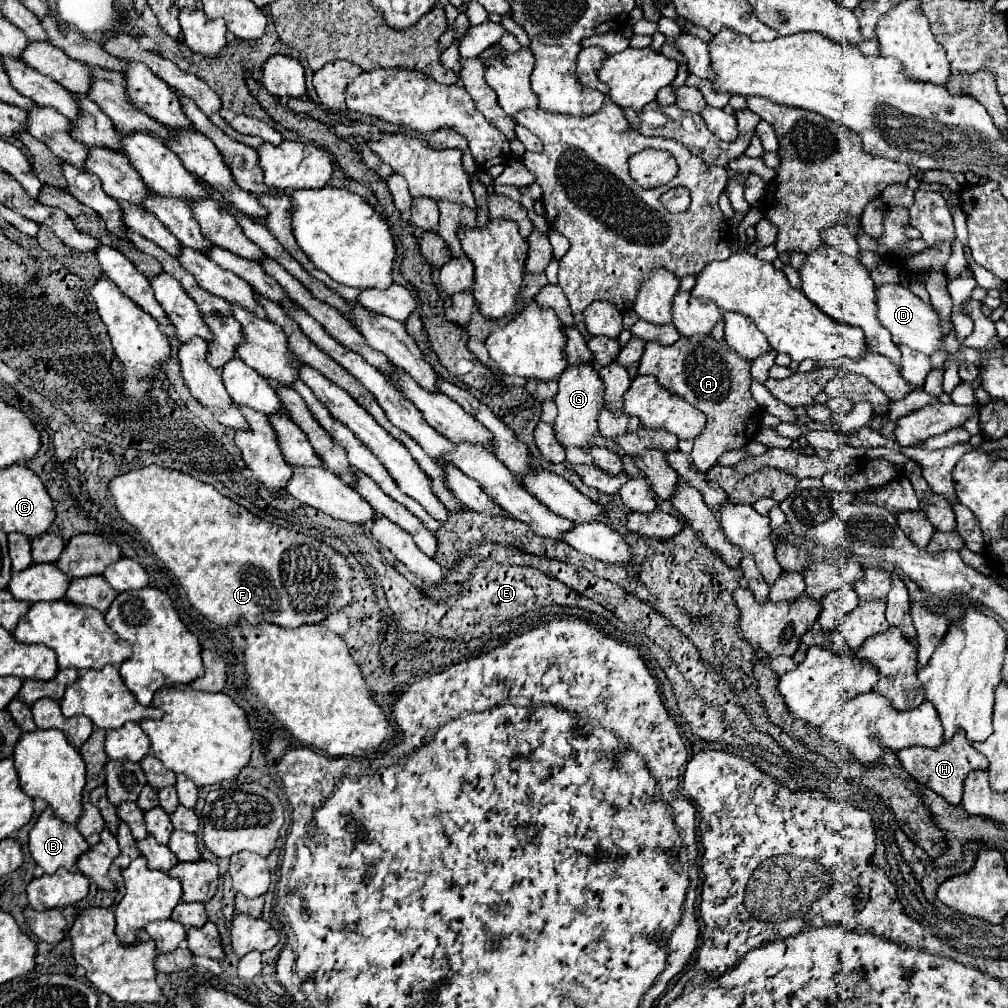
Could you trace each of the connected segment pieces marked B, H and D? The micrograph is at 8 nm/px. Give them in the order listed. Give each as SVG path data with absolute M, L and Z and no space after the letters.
M50 806L42 812L30 832L32 858L46 874L54 874L58 868L72 870L78 856L82 856L88 848L90 846L78 828L58 820Z
M958 730L950 742L940 744L940 748L922 748L922 746L904 748L902 752L898 752L898 760L916 782L932 788L950 804L960 804L964 780L970 770L988 768L988 758L972 748L972 744L966 740L966 734L962 730Z
M882 284L876 286L876 304L878 304L878 320L892 334L894 344L906 344L912 350L918 350L926 356L932 356L936 348L940 348L940 322L930 304L924 304L916 294L912 294L904 284Z

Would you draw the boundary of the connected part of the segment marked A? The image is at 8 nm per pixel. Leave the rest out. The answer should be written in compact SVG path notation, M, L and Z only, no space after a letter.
M682 336L676 344L670 346L662 346L658 342L646 342L638 374L656 376L662 388L682 396L694 408L698 408L708 416L704 432L694 438L694 448L692 448L692 462L700 472L708 472L712 466L716 466L724 452L744 450L748 442L752 442L756 430L760 428L760 420L764 412L756 404L750 392L750 366L752 366L750 360L742 360L724 340L714 340L712 336L688 336L688 338Z

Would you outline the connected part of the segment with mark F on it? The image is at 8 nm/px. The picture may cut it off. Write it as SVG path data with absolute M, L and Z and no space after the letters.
M150 464L142 470L116 476L110 482L108 498L116 504L120 516L150 542L154 554L176 574L190 604L214 624L234 626L240 618L246 618L250 624L264 620L284 628L298 628L304 624L318 624L354 602L350 584L354 578L352 566L338 550L324 546L318 540L314 544L312 536L254 516L246 508L216 492L210 484L204 484L180 470Z

